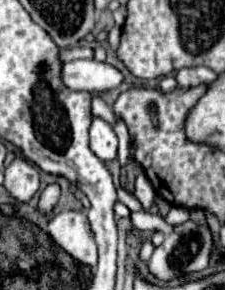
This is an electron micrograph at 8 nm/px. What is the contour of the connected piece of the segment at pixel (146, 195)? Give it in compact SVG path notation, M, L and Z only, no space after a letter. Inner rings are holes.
M140 173L140 175L136 177L134 197L142 203L142 209L144 209L144 211L150 211L152 201L154 201L154 197L156 197L156 191L154 191L154 187L150 185L150 181L148 181L148 177L146 177L144 173Z

